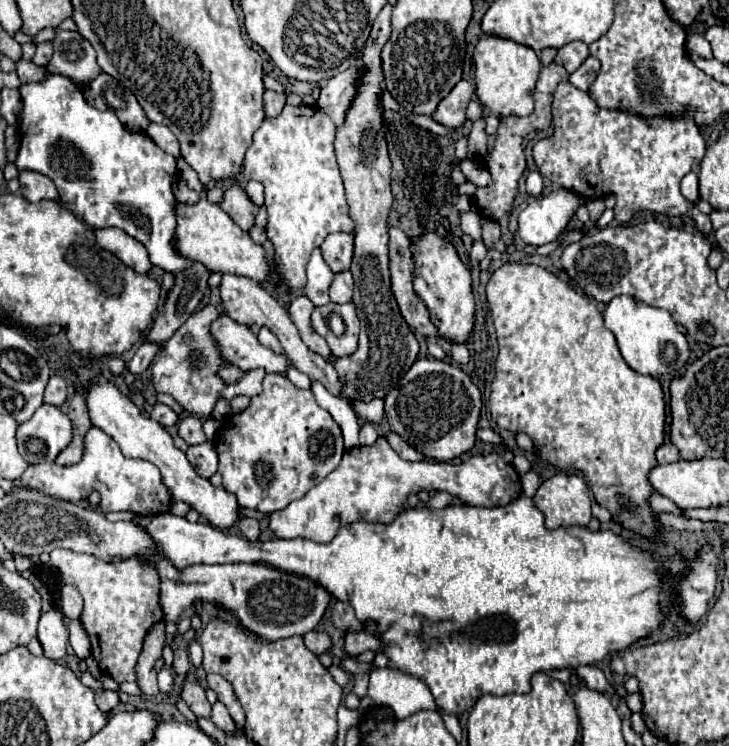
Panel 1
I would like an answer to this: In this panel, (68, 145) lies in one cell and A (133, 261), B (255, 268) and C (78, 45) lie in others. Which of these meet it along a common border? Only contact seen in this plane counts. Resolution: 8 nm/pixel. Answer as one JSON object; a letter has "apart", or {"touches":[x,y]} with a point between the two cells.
{"A":{"touches":[132,237]},"B":{"touches":[174,236]},"C":{"touches":[67,78]}}

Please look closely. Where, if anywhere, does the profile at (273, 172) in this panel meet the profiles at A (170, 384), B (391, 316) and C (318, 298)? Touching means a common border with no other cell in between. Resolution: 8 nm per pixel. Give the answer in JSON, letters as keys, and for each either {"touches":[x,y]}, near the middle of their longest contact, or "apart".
{"A":"apart","B":{"touches":[342,181]},"C":{"touches":[306,266]}}

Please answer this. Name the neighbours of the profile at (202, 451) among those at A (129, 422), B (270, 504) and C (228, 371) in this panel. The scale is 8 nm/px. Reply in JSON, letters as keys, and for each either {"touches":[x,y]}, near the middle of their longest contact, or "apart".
{"A":{"touches":[194,467]},"B":{"touches":[217,456]},"C":"apart"}

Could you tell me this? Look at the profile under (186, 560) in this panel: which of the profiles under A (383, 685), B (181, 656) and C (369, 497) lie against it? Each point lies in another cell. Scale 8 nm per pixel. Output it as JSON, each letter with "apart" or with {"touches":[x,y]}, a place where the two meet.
{"A":{"touches":[418,679]},"B":"apart","C":{"touches":[340,528]}}

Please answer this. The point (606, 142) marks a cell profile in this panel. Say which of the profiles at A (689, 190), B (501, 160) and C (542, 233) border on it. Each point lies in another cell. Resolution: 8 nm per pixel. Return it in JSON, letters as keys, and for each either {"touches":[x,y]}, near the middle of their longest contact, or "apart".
{"A":{"touches":[680,190]},"B":{"touches":[552,100]},"C":{"touches":[574,192]}}

